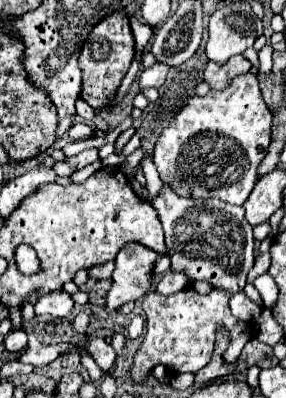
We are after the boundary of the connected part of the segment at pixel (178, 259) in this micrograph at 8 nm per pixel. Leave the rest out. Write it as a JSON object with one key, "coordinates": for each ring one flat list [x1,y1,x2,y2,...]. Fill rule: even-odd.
{"coordinates":[[163,187,161,195,153,199,151,205,155,205,163,223,171,271,185,273,191,283,209,281,213,289,223,289,229,295,243,291,247,285,247,273,255,265,253,229,245,221,243,207,217,199,197,201,195,197,177,197,169,187]]}

